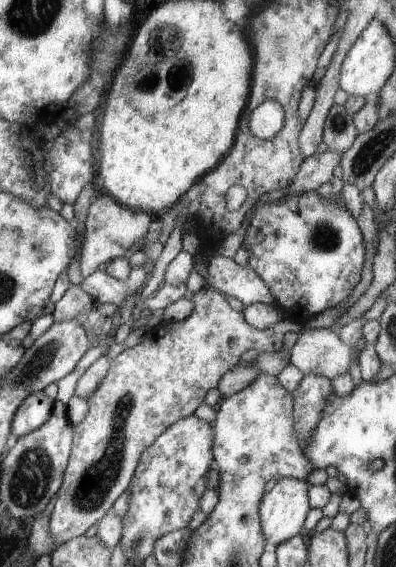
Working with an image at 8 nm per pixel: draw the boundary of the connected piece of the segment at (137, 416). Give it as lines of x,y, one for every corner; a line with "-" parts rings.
200,289
194,293
191,301
194,308
188,318
168,322
147,329
144,338
129,349
124,349
111,362
108,374
89,394
89,411
84,420
73,427
73,445
71,457
63,474
63,483
59,488
58,500
49,515
51,540
57,548
84,535
86,530
106,515
116,499
129,488
141,454
177,420
194,414
202,404
208,390
216,388
223,374
238,365
246,350
258,350
259,353
271,353
284,348
283,338
290,331
299,333
302,324
298,320
280,321
269,329
254,328
246,322
243,311
232,308
225,296
214,289

